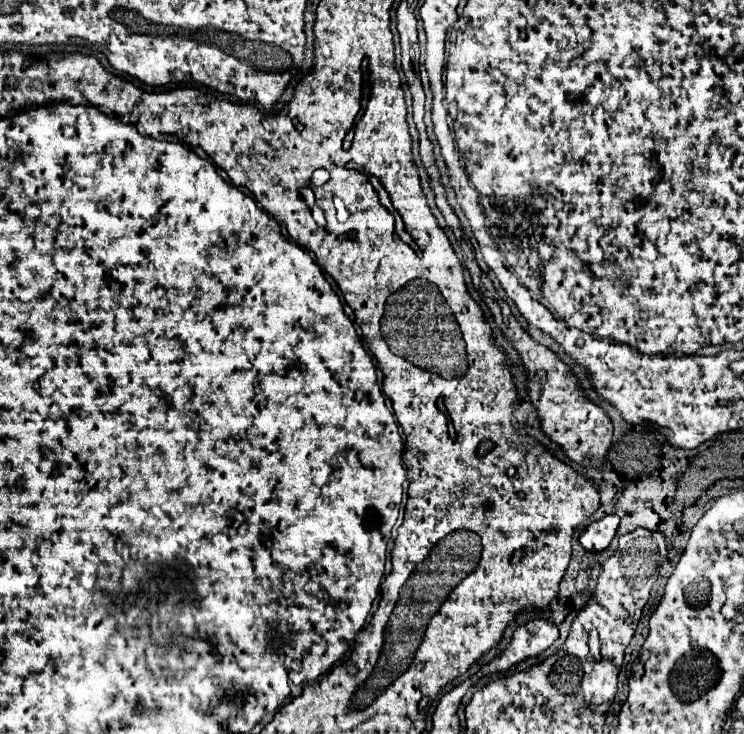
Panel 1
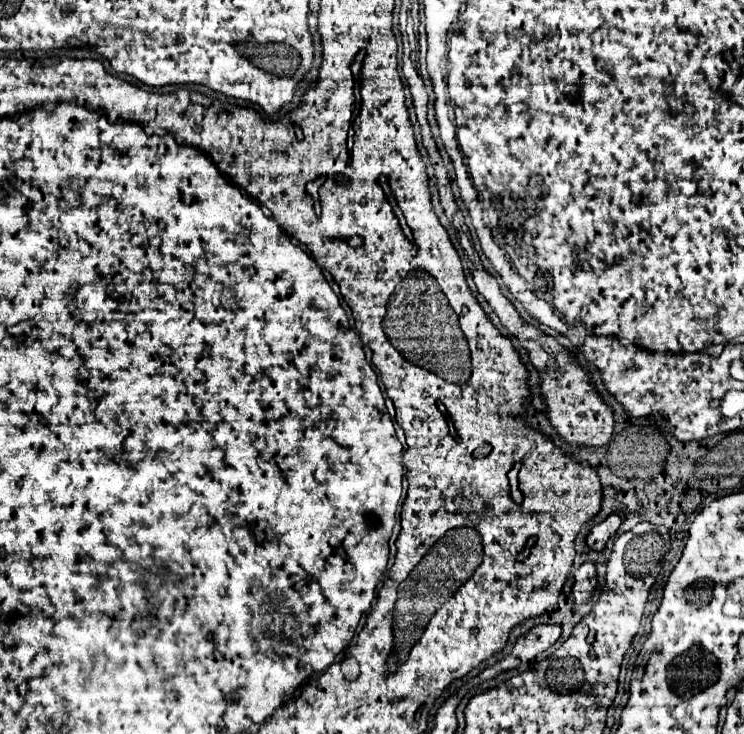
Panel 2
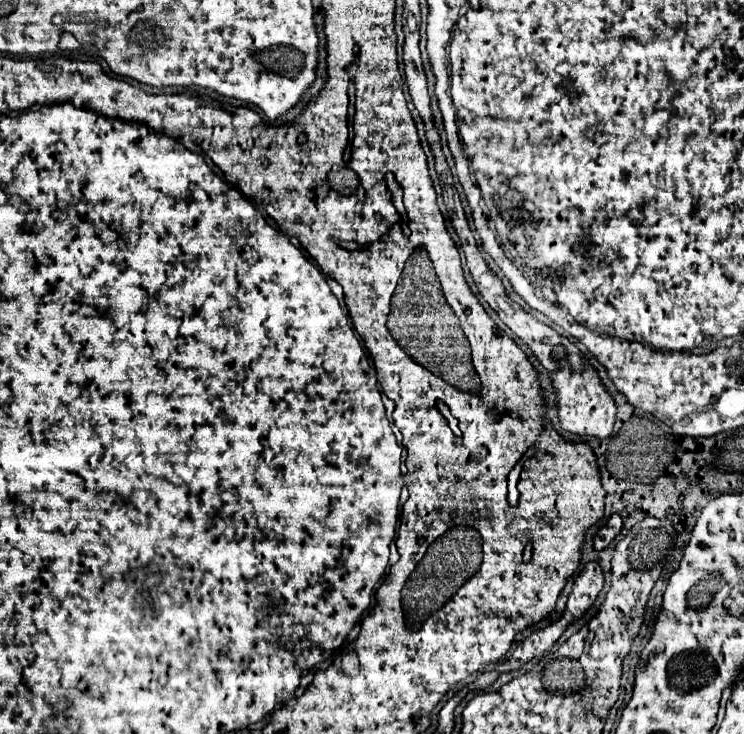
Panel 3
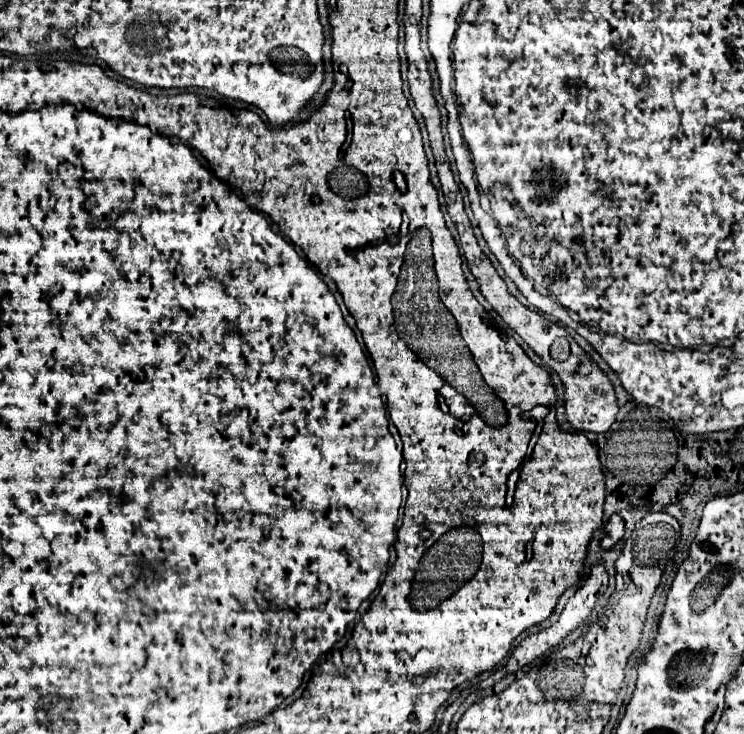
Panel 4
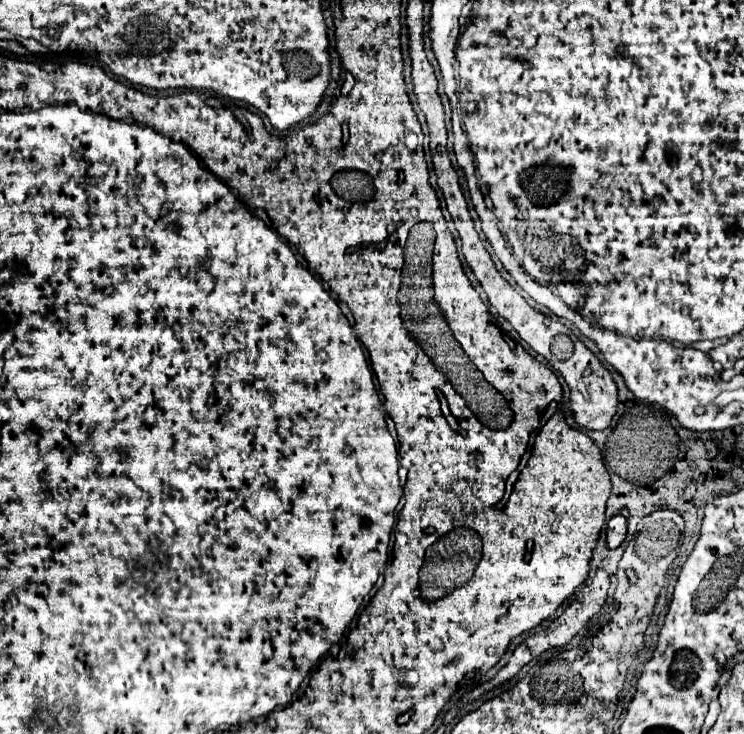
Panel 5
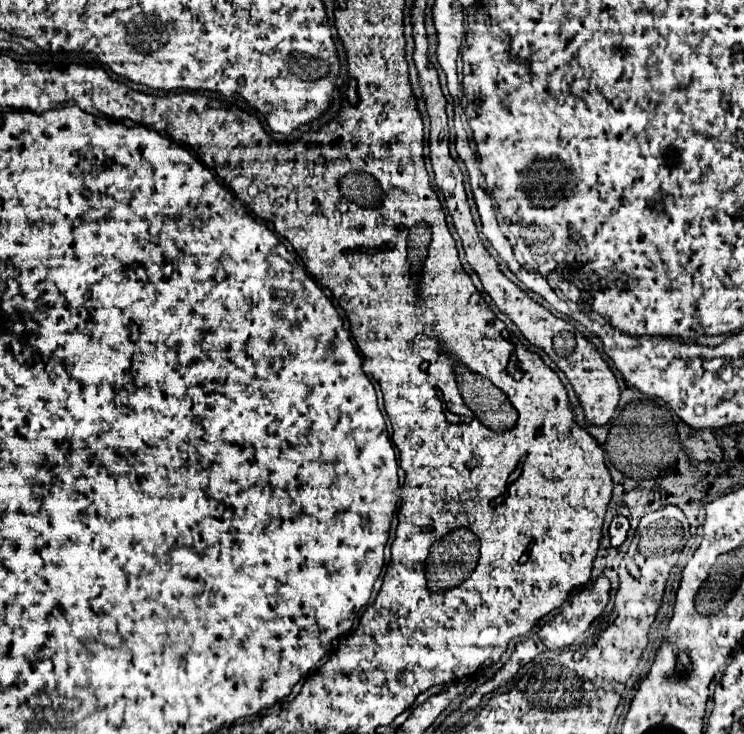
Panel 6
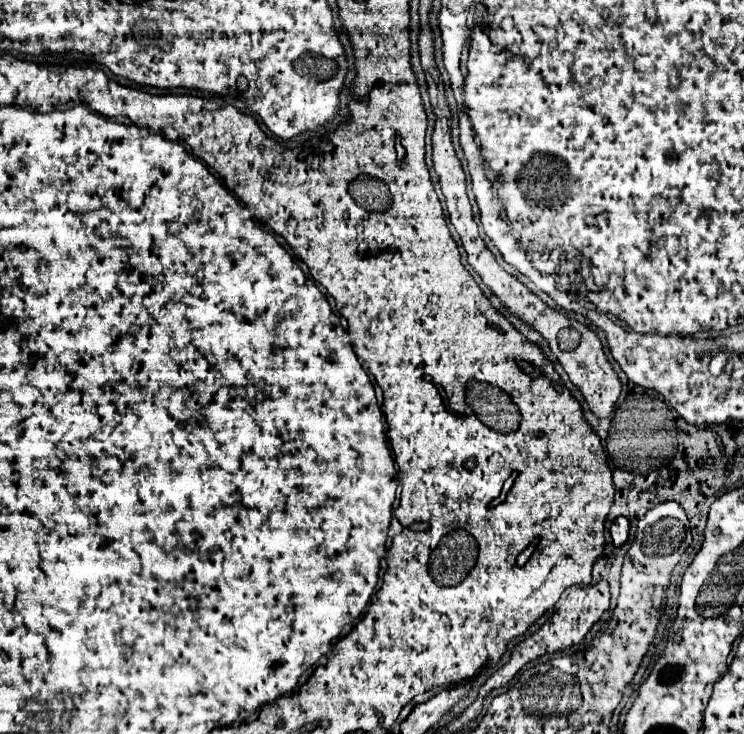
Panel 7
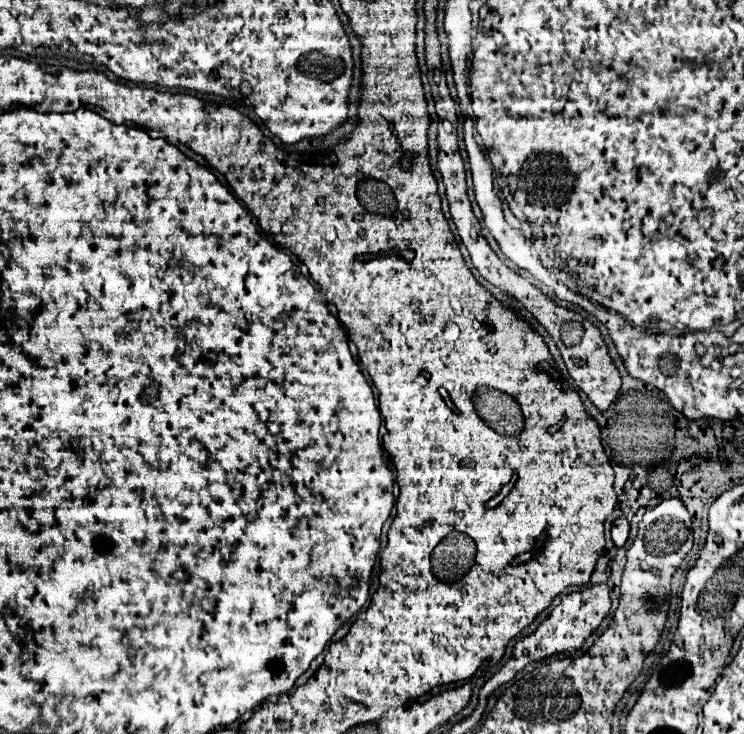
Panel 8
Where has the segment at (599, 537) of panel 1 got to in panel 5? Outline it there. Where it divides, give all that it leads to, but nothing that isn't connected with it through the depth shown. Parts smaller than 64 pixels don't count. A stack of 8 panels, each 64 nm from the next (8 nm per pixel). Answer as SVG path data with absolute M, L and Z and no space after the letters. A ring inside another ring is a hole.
M616 514L616 516L612 516L610 522L608 522L606 546L608 546L608 548L618 548L624 538L626 538L626 518L624 518L622 514Z

